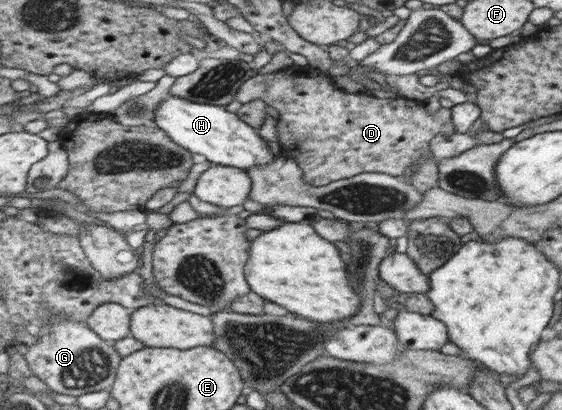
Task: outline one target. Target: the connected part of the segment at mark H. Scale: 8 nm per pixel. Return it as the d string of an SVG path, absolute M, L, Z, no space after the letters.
M168 95L154 109L153 127L166 132L170 139L190 154L201 155L211 165L235 167L246 172L250 168L267 166L273 161L273 153L267 148L265 140L257 135L243 119L226 111L223 106L207 103L191 103Z

